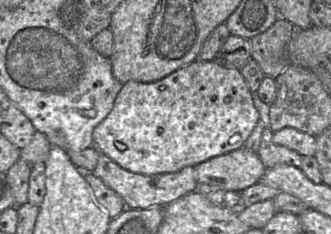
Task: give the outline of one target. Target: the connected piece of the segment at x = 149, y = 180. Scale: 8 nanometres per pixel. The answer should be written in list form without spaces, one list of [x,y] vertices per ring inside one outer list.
[[[100,153],[97,165],[92,173],[123,199],[125,208],[164,207],[198,188],[197,173],[193,166],[187,166],[177,172],[148,176],[126,170],[104,153]]]

